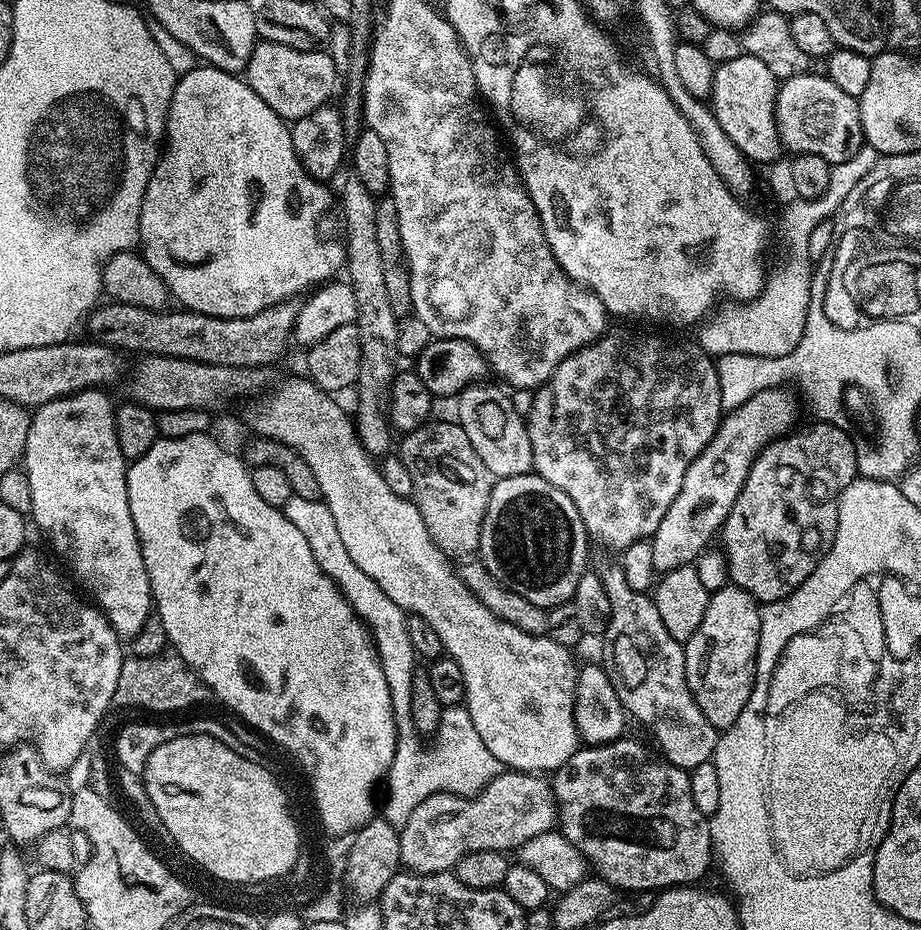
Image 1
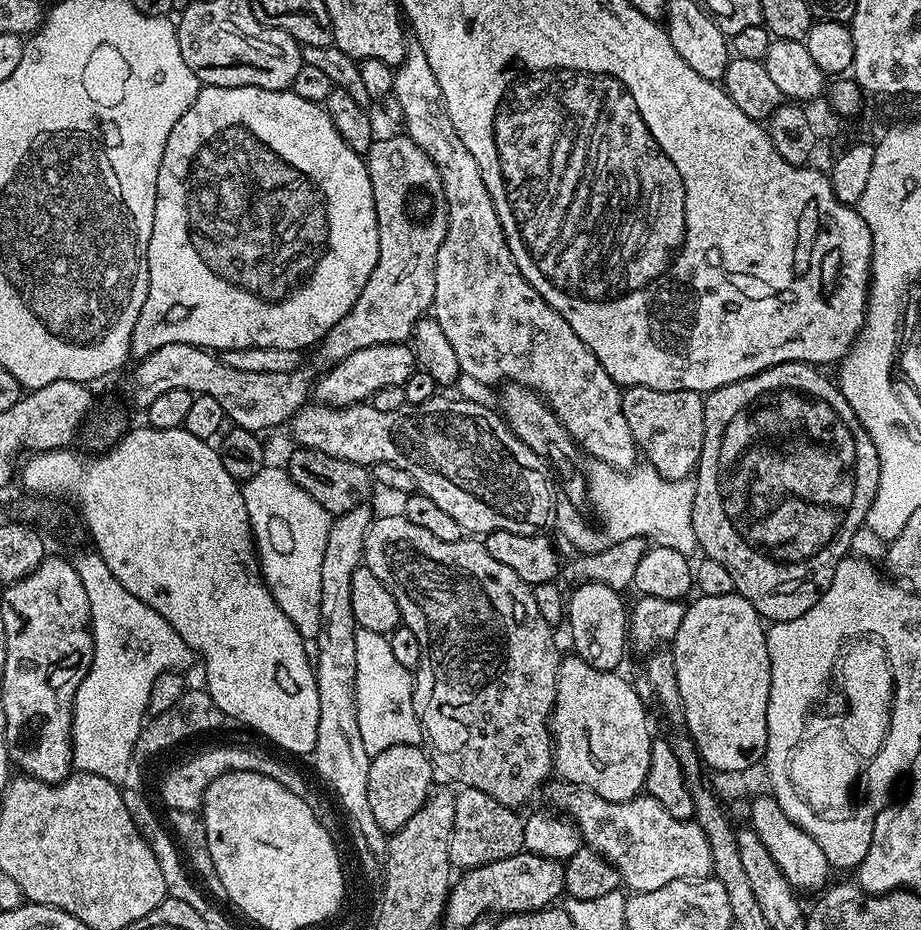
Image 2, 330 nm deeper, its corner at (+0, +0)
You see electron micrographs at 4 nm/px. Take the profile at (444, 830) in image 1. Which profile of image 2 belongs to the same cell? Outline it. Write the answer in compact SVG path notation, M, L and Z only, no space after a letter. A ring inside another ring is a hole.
M567 782L549 783L547 792L549 802L554 807L561 808L556 810L578 825L583 843L605 856L616 867L623 887L629 893L653 892L666 886L666 882L697 880L713 875L710 842L704 831L696 824L695 819L674 818L674 814L670 814L670 810L666 810L666 806L662 806L662 802L658 802L653 796L641 794L635 800L606 802L606 798L598 798L598 794Z

